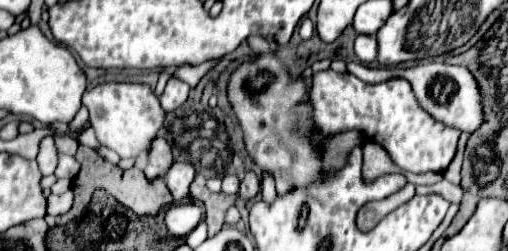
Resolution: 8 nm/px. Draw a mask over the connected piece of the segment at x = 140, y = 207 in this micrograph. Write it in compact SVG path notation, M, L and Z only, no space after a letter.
M79 146L75 158L81 162L81 172L77 174L77 180L75 180L75 186L73 186L73 190L75 190L73 208L63 216L47 216L45 220L51 228L67 224L67 222L77 220L79 216L83 216L83 212L87 210L87 204L91 202L93 192L99 190L99 188L105 188L107 192L111 192L115 196L115 200L119 200L125 208L131 208L137 216L157 216L165 208L165 204L173 204L173 196L171 196L167 184L163 182L163 178L157 178L155 182L149 182L139 168L133 166L129 170L121 170L115 164L101 158L93 148L87 148L87 146Z

